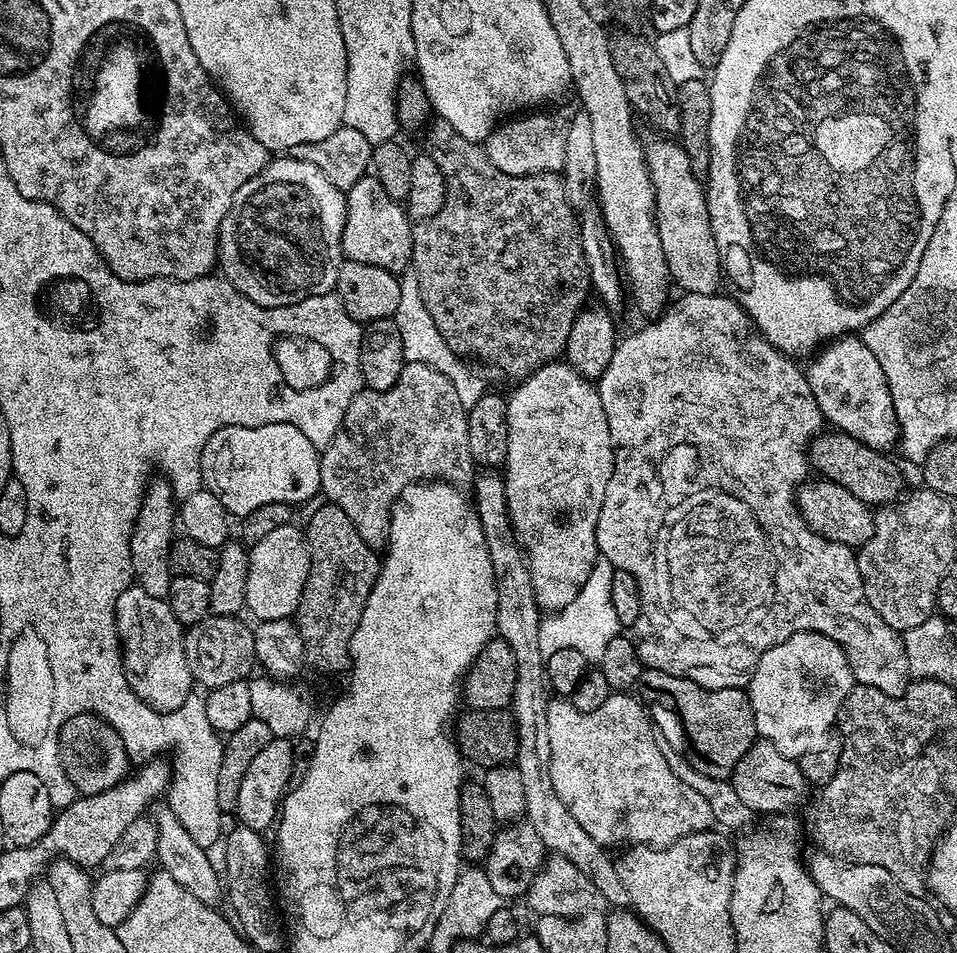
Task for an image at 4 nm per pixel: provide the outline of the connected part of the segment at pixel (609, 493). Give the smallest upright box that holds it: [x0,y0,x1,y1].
[596,292,910,696]

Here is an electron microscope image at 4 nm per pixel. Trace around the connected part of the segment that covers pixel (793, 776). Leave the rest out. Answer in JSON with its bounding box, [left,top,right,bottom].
[730,738,810,818]

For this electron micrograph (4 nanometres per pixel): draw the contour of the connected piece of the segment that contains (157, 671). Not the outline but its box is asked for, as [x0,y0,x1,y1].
[116,586,194,712]

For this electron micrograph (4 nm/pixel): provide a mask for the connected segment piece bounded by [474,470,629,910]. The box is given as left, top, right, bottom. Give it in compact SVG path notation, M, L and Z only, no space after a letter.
M484 470L475 477L474 507L482 522L482 534L486 534L486 550L490 550L490 562L494 566L494 578L498 590L498 610L496 611L496 636L514 650L514 662L518 662L518 682L514 682L514 698L511 713L516 719L518 730L518 750L514 767L522 774L522 787L526 790L526 823L534 826L538 838L542 838L545 849L549 853L569 859L594 882L597 890L604 895L609 905L616 910L629 907L626 886L622 886L622 878L616 869L616 860L605 848L566 810L562 798L554 790L554 782L550 778L550 730L546 722L546 710L550 699L550 689L544 674L546 657L538 650L538 630L542 619L542 610L534 598L534 586L530 582L528 559L524 556L524 548L516 537L514 526L510 522L510 514L506 506L506 490L504 478L499 471Z

